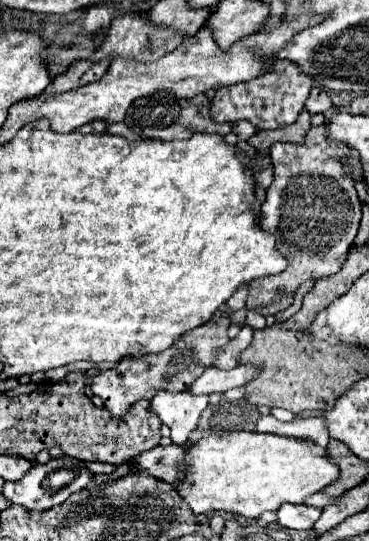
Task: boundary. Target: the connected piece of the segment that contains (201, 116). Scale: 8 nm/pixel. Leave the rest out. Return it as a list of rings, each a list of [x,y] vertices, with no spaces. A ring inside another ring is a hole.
[[[171,94],[141,98],[129,108],[129,114],[125,116],[125,124],[133,132],[145,132],[145,140],[187,140],[195,132],[209,132],[209,134],[225,136],[233,128],[231,122],[219,124],[219,122],[211,120],[211,116],[209,116],[209,100],[207,100],[205,94],[187,98],[187,100],[177,100]]]

